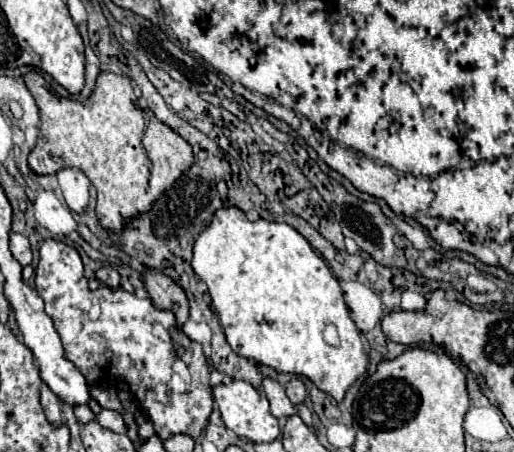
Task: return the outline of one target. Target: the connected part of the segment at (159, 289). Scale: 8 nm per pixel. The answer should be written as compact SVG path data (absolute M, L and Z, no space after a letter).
M147 269L143 279L155 307L163 311L171 311L175 315L177 325L183 327L183 323L189 319L189 301L185 291L173 279L153 269Z

